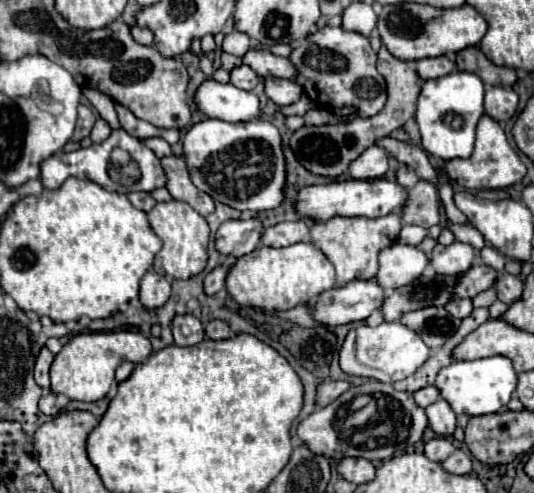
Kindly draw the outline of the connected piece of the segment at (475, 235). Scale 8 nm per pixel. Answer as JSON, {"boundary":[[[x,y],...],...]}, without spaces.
{"boundary":[[[443,222],[443,226],[445,226],[445,228],[451,228],[451,230],[453,230],[453,234],[455,234],[455,238],[457,238],[459,242],[471,244],[477,252],[481,252],[481,248],[485,246],[483,236],[481,236],[473,226],[469,226],[469,224],[459,226],[459,224],[453,224],[453,222]]]}

